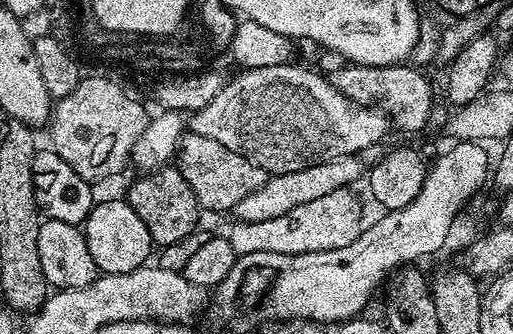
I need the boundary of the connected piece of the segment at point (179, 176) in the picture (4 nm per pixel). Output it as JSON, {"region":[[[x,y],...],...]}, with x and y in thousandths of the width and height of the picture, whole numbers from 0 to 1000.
{"region":[[[318,497],[271,527],[271,539],[253,563],[250,608],[257,617],[257,629],[265,629],[265,641],[273,641],[273,665],[288,677],[294,722],[314,737],[351,725],[351,713],[374,704],[388,680],[390,614],[355,512],[345,497]]]}

